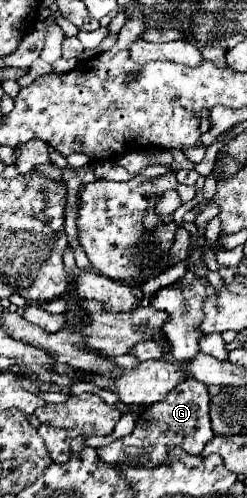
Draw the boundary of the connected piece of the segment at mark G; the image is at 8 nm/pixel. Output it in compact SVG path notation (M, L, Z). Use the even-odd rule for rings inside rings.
M181 383L173 389L163 401L149 405L137 417L135 431L121 441L115 441L115 455L117 463L129 463L129 455L123 455L123 445L139 447L145 451L145 457L167 457L167 451L173 447L183 449L185 453L199 455L207 441L213 439L213 429L209 421L209 393L207 387L201 383Z

